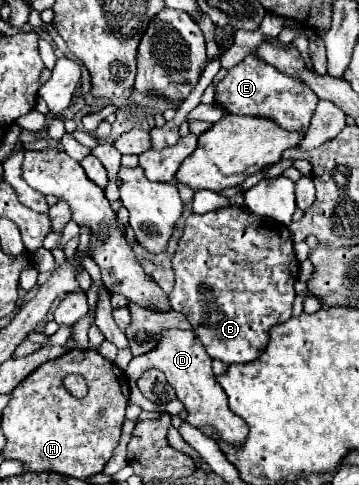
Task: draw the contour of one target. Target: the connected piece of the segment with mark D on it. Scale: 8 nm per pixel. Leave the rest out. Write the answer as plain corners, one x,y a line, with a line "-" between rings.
192,330
164,332
158,346
152,352
136,356
128,364
126,374
132,382
136,382
150,368
164,372
168,384
176,390
178,400
182,402
188,412
188,416
186,416
188,424
192,424
196,428
210,426
214,430
214,434
218,434
218,438
226,444
232,444
232,446
244,444
244,438
248,438
248,424
228,408
228,396
222,390
222,386
216,382
216,376
212,372
212,358
204,352
204,346
200,344
198,336

